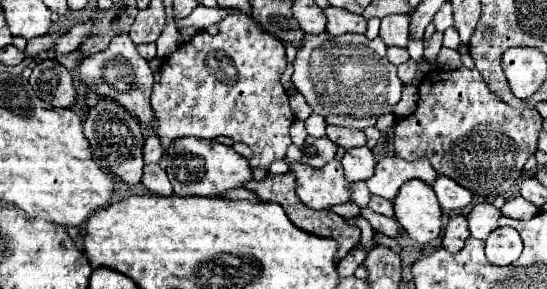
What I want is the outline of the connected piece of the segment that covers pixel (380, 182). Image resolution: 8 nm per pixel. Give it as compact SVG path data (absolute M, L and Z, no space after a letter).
M386 156L376 164L376 172L366 180L366 186L372 194L394 200L400 186L410 178L420 178L426 184L432 184L436 178L436 170L432 170L428 158L404 162L398 156Z

